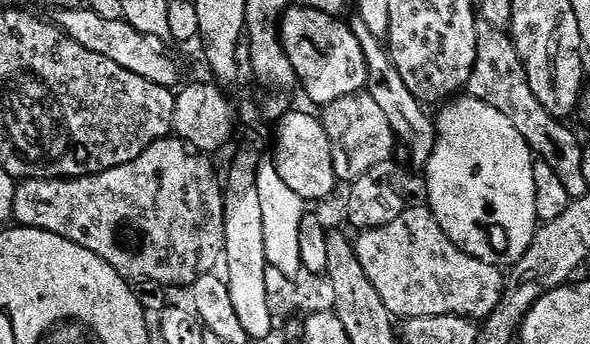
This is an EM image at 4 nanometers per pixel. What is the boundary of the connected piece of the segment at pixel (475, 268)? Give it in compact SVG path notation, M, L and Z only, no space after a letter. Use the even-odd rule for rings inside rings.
M409 205L402 216L398 216L398 220L390 220L390 224L382 224L382 228L359 231L354 238L354 247L358 264L362 264L362 272L366 272L374 292L382 296L382 304L386 304L388 311L397 319L453 314L483 320L491 316L494 308L498 308L498 300L502 300L506 278L501 267L486 264L465 250L459 250L442 232L438 220L427 205Z

